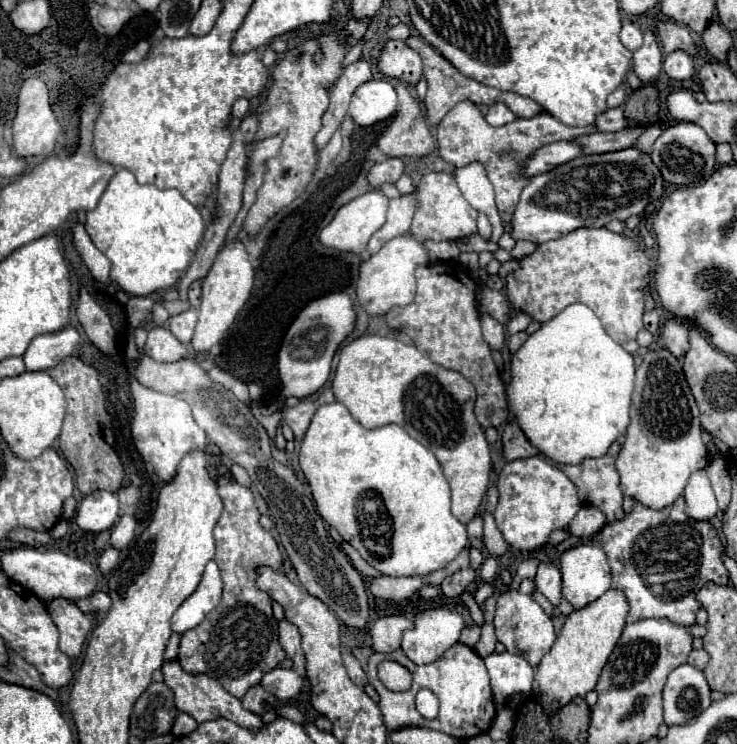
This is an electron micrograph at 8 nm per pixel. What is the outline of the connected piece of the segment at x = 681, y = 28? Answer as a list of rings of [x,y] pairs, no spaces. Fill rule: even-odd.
[[[661,22],[657,28],[657,36],[663,44],[663,52],[671,54],[673,50],[685,50],[691,58],[697,54],[697,44],[685,24],[677,22]]]

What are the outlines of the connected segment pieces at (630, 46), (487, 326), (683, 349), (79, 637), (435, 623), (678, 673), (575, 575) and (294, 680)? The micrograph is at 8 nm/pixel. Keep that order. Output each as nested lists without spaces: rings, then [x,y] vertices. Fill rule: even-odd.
[[[625,20],[623,22],[623,28],[621,28],[621,44],[627,48],[627,50],[637,50],[641,44],[643,44],[643,32],[631,22],[631,20]]]
[[[481,314],[481,330],[483,330],[483,338],[493,350],[499,350],[505,344],[505,326],[499,324],[493,316]]]
[[[675,318],[667,320],[663,326],[663,342],[677,358],[683,358],[689,350],[689,324]]]
[[[57,598],[49,604],[49,616],[59,628],[59,646],[71,660],[79,658],[87,636],[93,630],[91,616],[83,614],[77,606],[73,606],[65,598]]]
[[[445,608],[423,610],[415,616],[413,628],[405,630],[401,650],[415,664],[435,662],[447,648],[459,642],[463,618]]]
[[[691,664],[677,666],[669,674],[663,690],[663,716],[667,726],[685,724],[697,712],[705,710],[711,704],[709,692],[711,688],[701,670]]]
[[[579,544],[561,554],[563,598],[583,608],[611,588],[611,568],[605,552],[593,544]]]
[[[275,668],[275,670],[267,672],[261,680],[261,686],[283,702],[297,698],[301,694],[303,684],[305,684],[303,676],[299,676],[295,670],[287,670],[287,668]]]

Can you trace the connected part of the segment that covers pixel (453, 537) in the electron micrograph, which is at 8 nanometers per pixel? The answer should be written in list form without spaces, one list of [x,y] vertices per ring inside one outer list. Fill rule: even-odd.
[[[323,404],[317,408],[311,426],[301,442],[299,466],[311,486],[311,494],[321,518],[329,526],[333,526],[343,536],[343,540],[349,542],[361,554],[361,558],[369,562],[375,570],[379,570],[383,576],[403,578],[431,574],[453,562],[457,554],[467,546],[465,524],[461,524],[451,514],[451,490],[437,458],[429,448],[411,438],[399,424],[387,424],[369,430],[363,428],[343,404]],[[379,512],[387,516],[385,520],[391,520],[391,526],[387,526],[391,554],[385,560],[379,560],[379,556],[365,546],[359,524],[359,520],[363,520],[363,528],[367,534],[367,528],[373,528],[367,526],[367,520],[379,520]]]

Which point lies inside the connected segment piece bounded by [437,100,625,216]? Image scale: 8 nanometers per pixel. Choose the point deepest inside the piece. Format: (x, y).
(463, 135)

